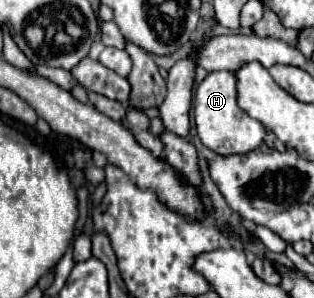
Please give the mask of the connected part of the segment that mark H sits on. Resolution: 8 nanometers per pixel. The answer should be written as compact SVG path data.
M213 71L199 83L195 91L195 125L201 143L221 157L247 155L265 143L265 127L237 105L237 75L233 71Z

